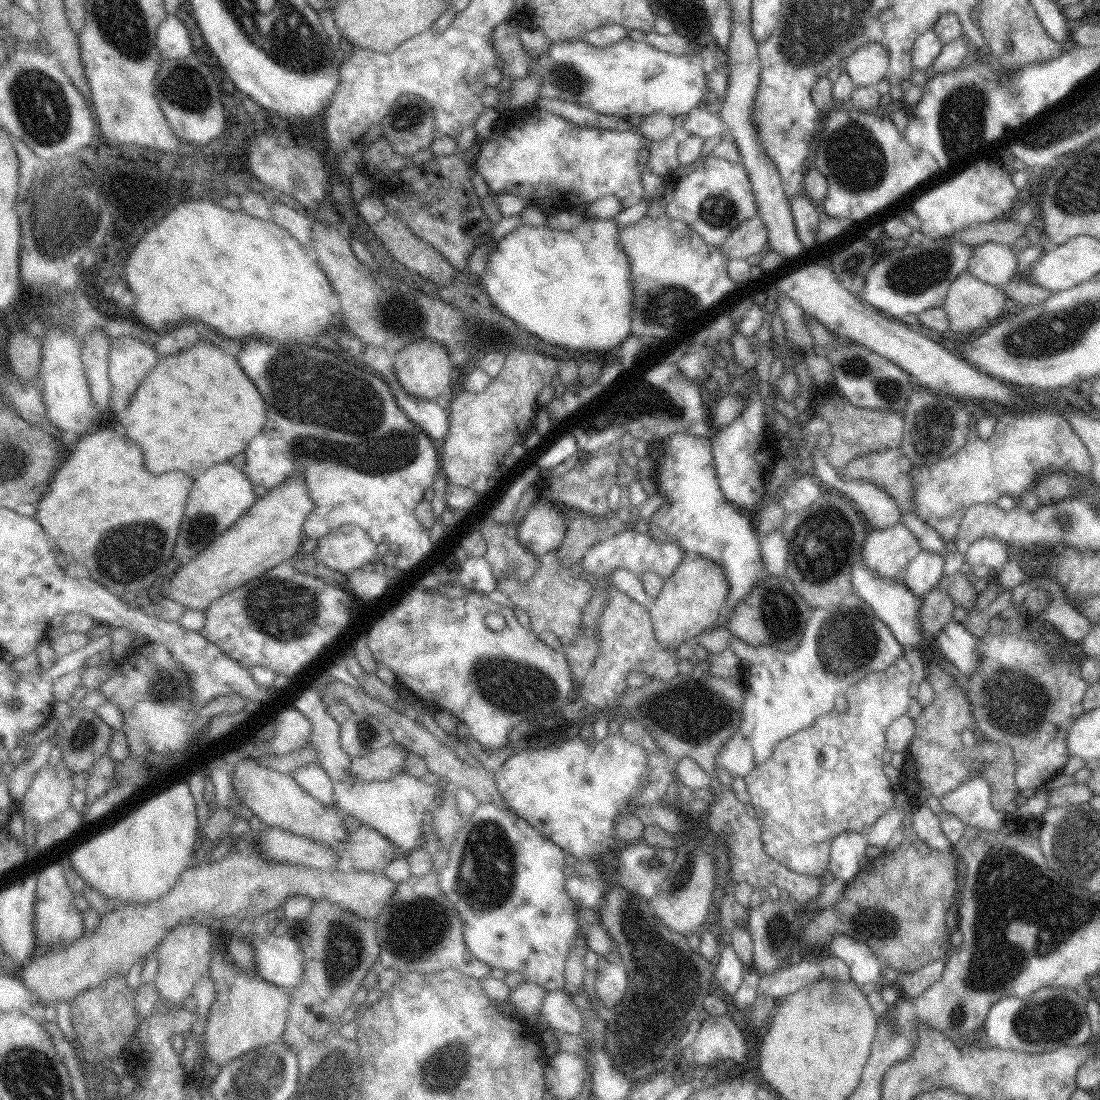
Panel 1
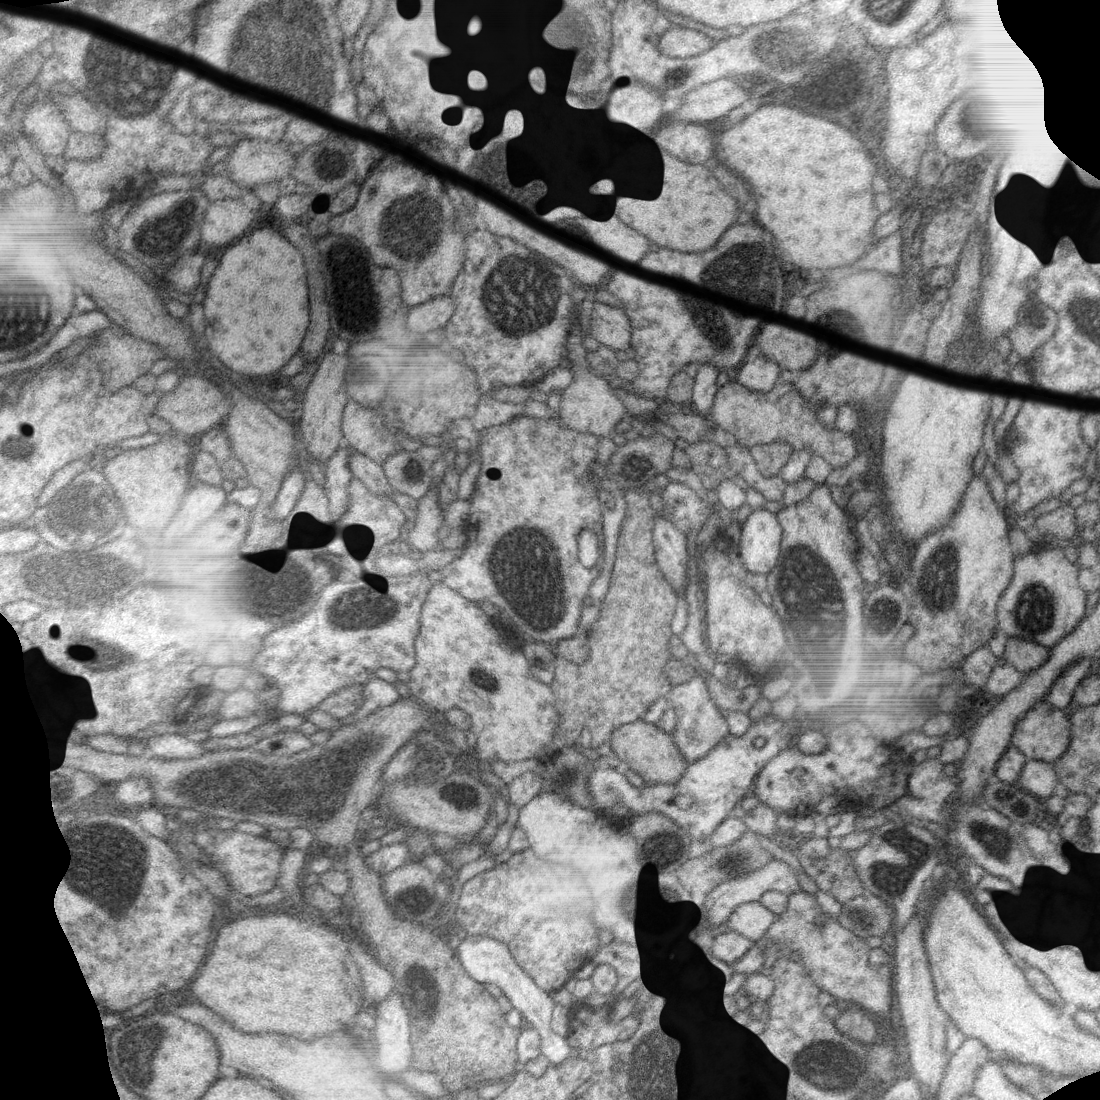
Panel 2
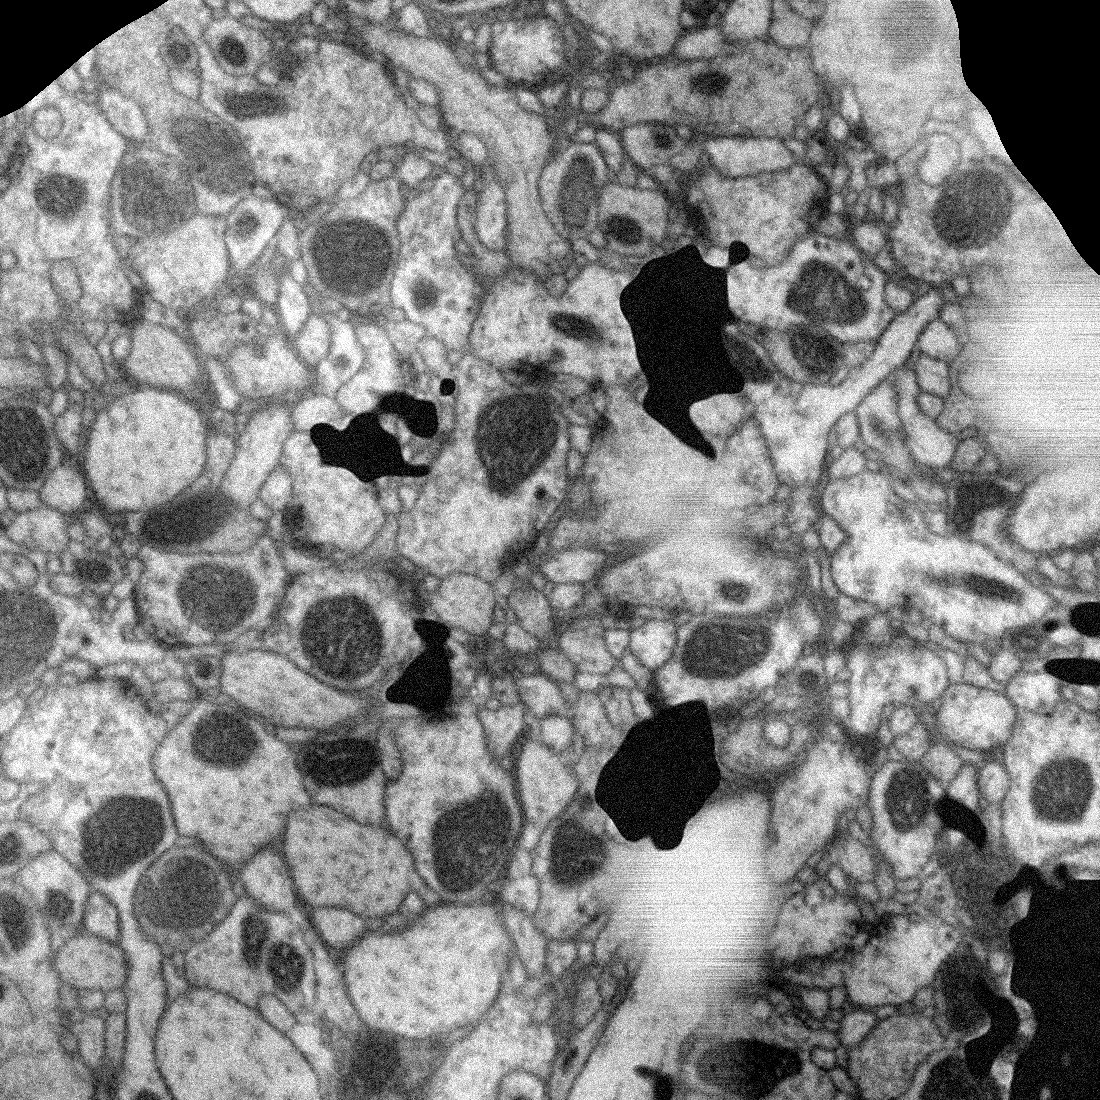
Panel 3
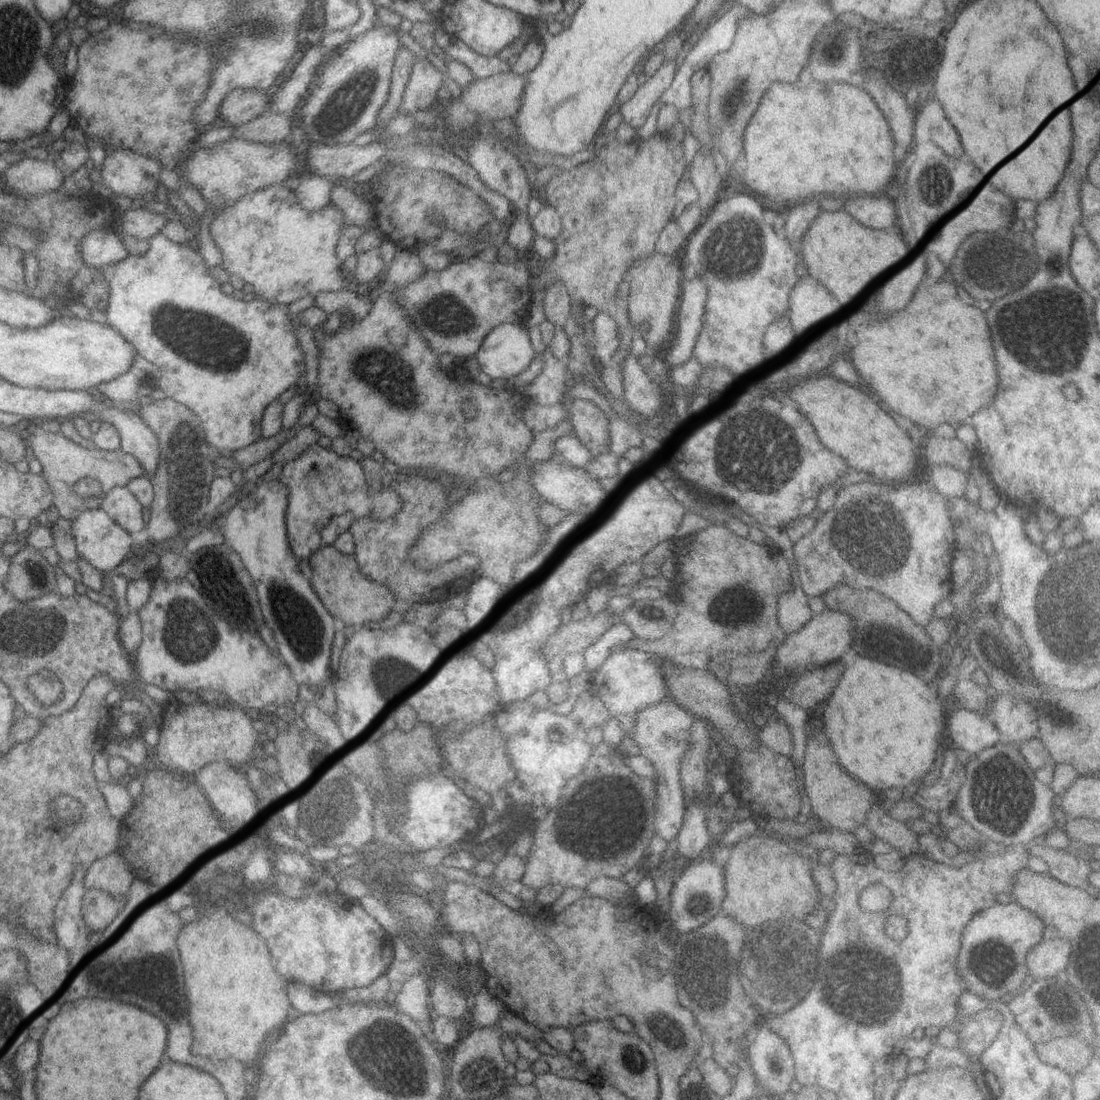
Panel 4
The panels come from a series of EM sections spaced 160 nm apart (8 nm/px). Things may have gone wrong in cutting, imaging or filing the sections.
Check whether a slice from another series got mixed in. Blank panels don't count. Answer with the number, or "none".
none

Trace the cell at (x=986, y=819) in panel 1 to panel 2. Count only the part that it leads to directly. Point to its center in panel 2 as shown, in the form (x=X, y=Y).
(x=486, y=960)

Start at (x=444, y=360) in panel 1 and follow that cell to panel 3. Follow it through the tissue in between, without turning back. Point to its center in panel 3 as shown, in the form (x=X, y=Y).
(x=545, y=785)

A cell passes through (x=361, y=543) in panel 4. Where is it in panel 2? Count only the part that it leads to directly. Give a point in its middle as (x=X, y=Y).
(x=626, y=653)

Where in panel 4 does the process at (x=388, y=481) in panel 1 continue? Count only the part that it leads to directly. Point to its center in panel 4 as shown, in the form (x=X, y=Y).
(x=747, y=270)

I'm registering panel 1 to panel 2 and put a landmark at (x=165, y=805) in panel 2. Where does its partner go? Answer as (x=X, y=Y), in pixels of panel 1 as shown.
(x=650, y=1085)

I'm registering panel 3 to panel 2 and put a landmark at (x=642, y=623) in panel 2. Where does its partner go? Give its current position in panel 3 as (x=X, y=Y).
(x=622, y=492)

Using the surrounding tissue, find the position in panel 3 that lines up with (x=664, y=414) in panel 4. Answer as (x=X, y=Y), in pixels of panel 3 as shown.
(x=488, y=667)

